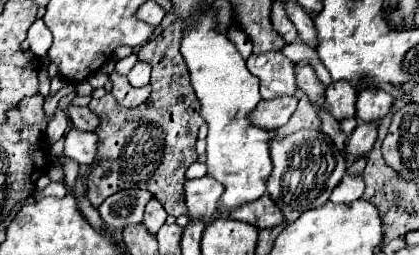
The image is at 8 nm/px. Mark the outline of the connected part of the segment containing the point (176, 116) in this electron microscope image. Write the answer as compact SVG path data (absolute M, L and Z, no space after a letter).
M173 21L161 35L149 39L141 47L139 59L153 65L153 91L145 103L125 109L111 93L105 93L101 99L91 99L89 109L101 117L101 125L95 131L99 135L97 159L101 161L93 163L87 177L87 199L93 207L99 207L105 197L117 191L137 187L151 191L169 215L187 215L183 189L185 171L197 161L195 143L205 119L199 113L199 101L191 87L187 65L179 53L181 35L183 23Z

